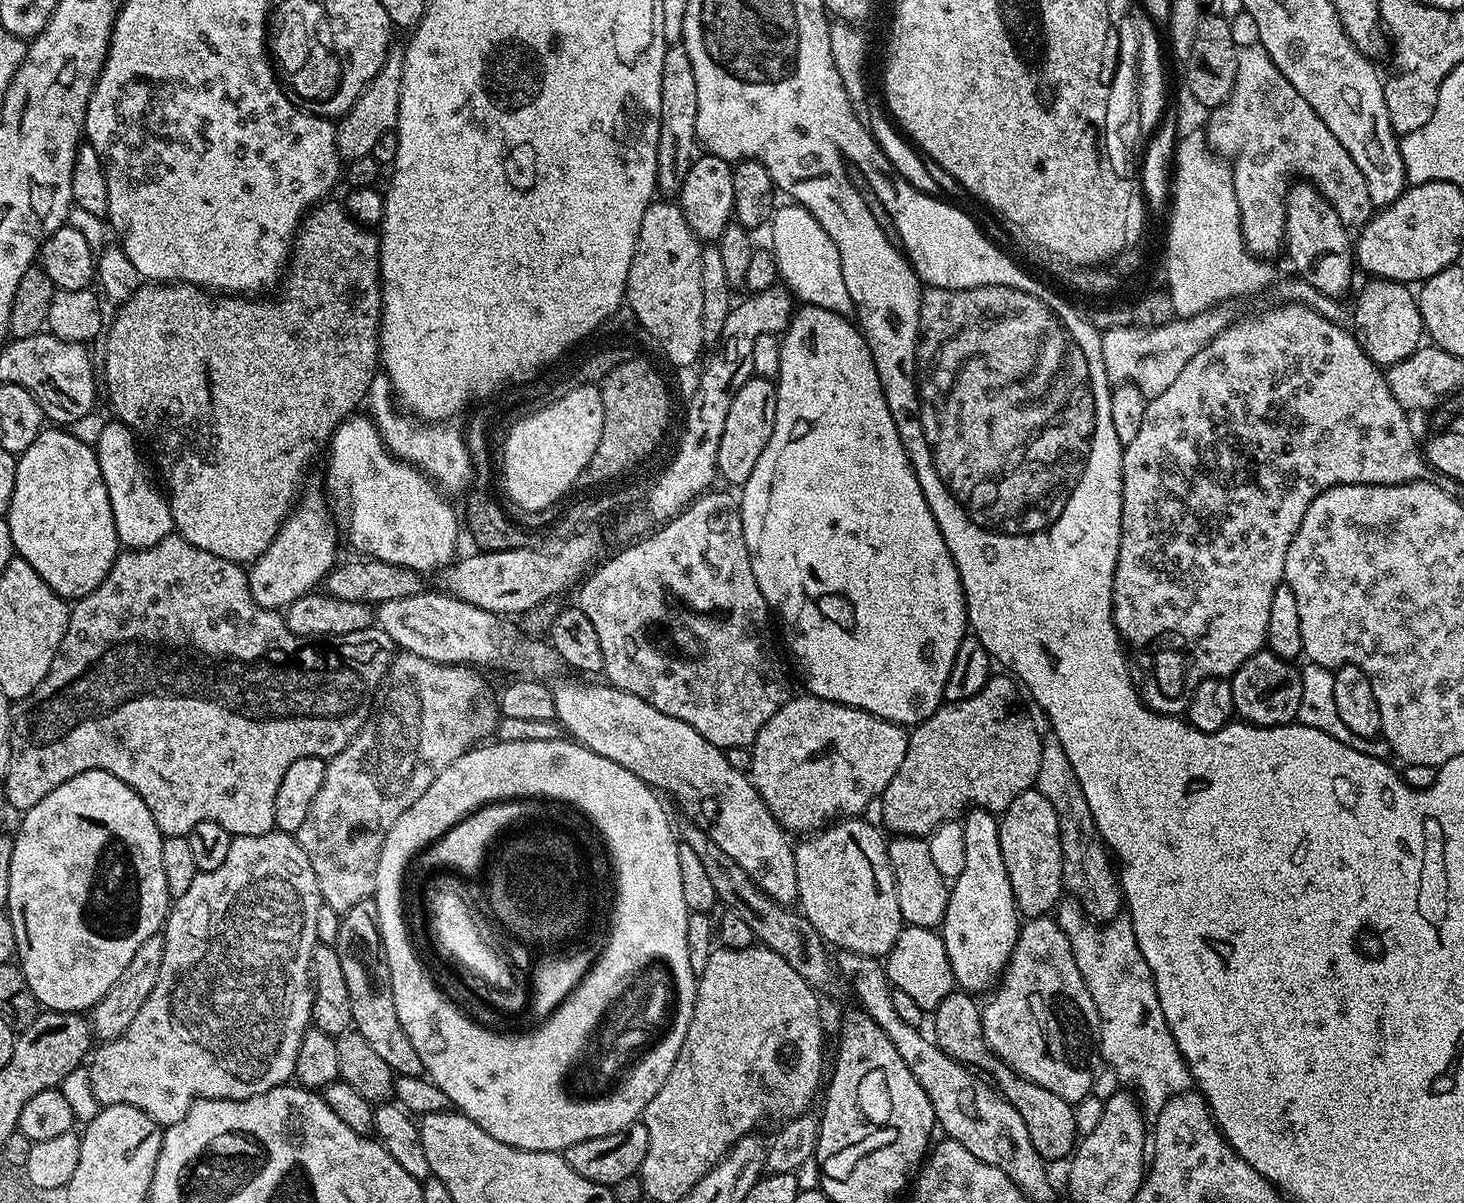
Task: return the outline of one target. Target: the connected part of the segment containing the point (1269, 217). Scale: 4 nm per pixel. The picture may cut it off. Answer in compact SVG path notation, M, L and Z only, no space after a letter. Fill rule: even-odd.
M1259 42L1245 48L1243 45L1236 57L1238 74L1234 78L1234 90L1227 102L1211 109L1206 139L1213 152L1231 158L1234 194L1238 198L1240 225L1248 251L1261 258L1273 258L1279 252L1281 255L1286 244L1286 202L1294 177L1315 184L1350 230L1363 228L1372 219L1374 209L1366 178L1354 166L1354 158L1346 154L1346 146L1326 130L1326 122L1286 82L1286 74L1278 70Z

